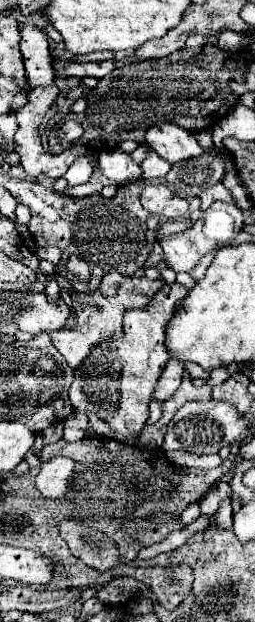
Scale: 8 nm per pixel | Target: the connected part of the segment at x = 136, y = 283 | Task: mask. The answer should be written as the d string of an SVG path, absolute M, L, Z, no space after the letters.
M118 275L118 279L112 285L106 285L106 281L100 283L96 291L90 293L76 293L72 297L72 309L76 315L74 329L62 329L62 331L50 331L50 339L54 347L64 355L68 365L72 369L80 367L84 357L90 353L94 345L104 341L104 337L118 337L122 333L122 315L128 307L144 307L152 293L164 285L160 279L152 281L148 277L124 277Z

